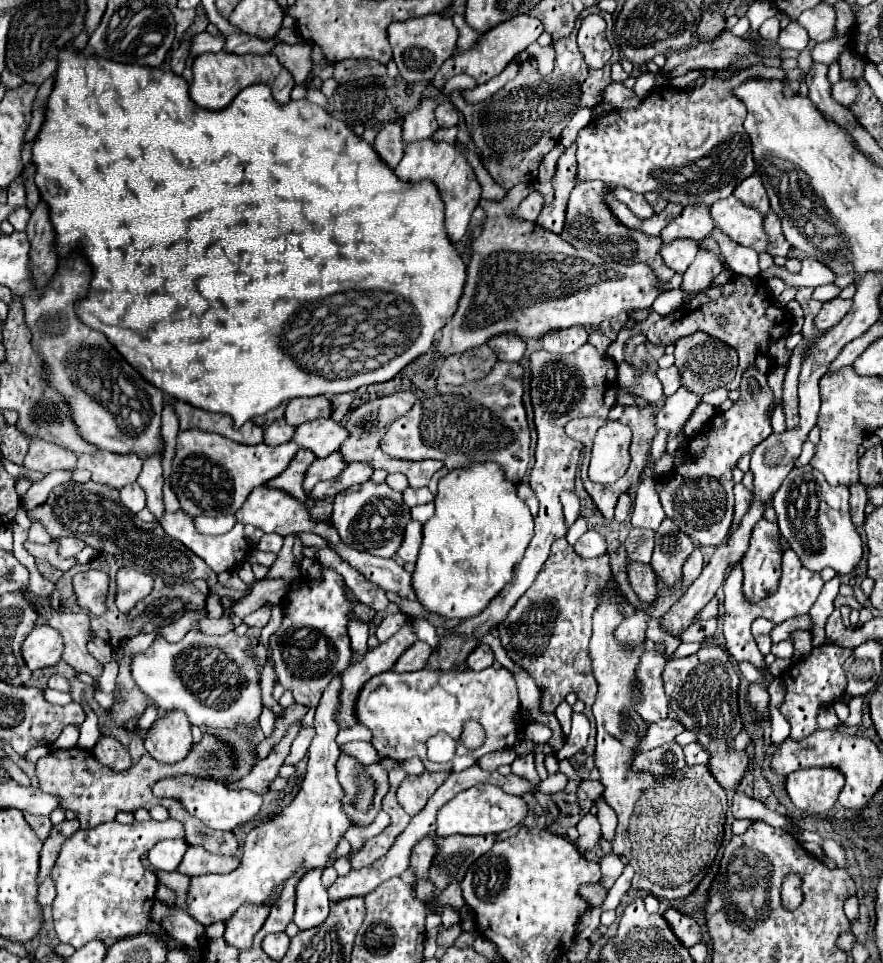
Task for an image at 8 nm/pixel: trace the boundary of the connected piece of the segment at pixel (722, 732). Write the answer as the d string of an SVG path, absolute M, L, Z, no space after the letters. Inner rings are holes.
M716 642L706 644L688 658L670 658L662 672L662 680L668 698L668 718L682 722L698 736L698 744L712 756L708 768L722 788L738 786L748 768L748 756L746 752L728 752L728 744L740 732L738 674L730 654L726 654L726 650Z

